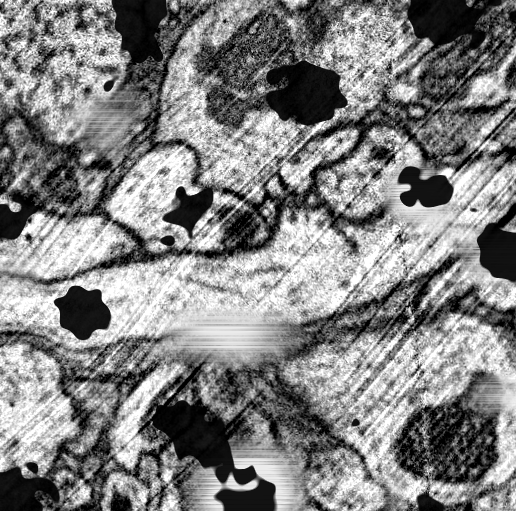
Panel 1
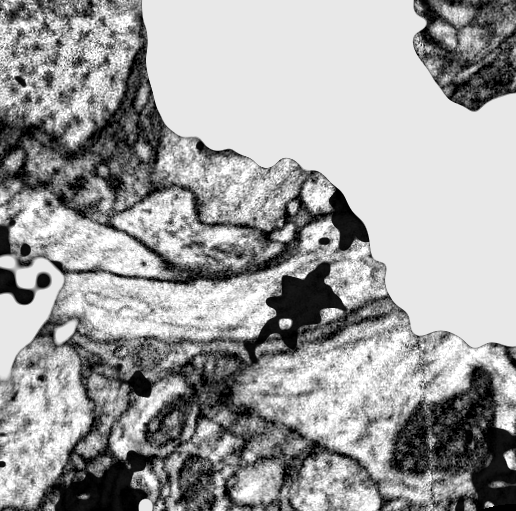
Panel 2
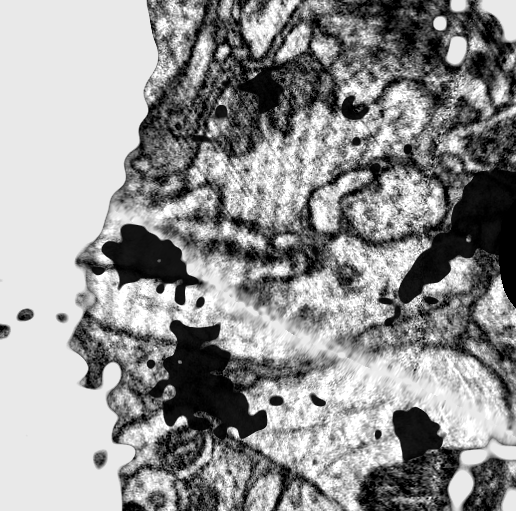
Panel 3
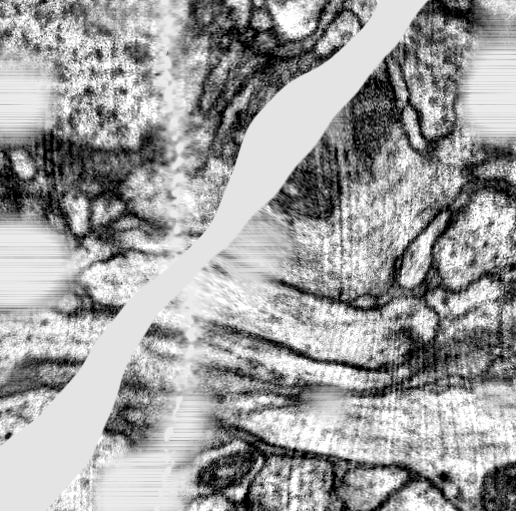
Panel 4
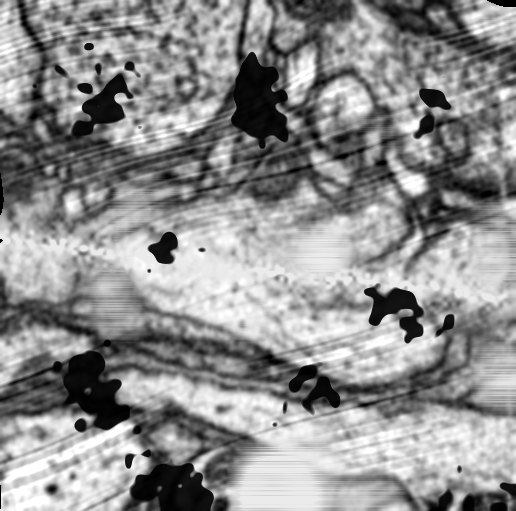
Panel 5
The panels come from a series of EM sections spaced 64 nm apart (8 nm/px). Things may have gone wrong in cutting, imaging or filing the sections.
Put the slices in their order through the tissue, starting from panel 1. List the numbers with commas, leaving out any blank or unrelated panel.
1, 2, 3, 4, 5

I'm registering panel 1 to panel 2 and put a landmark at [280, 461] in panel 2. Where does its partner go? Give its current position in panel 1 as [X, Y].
[286, 449]

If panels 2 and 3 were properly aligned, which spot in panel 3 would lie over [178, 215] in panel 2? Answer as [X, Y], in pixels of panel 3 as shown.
[211, 206]

